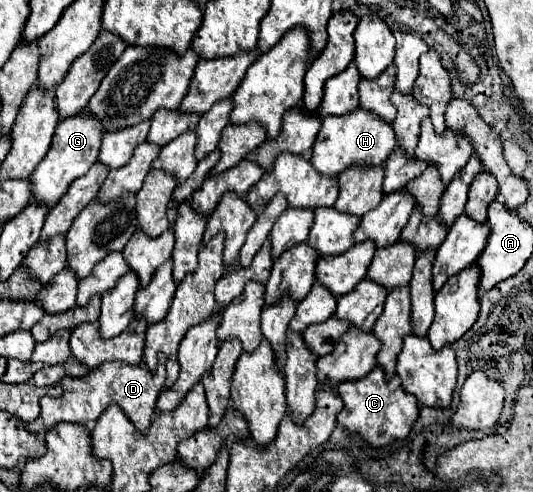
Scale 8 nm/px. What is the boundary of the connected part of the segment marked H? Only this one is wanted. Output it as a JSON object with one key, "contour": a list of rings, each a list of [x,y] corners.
{"contour":[[[357,109],[347,117],[323,117],[323,125],[317,133],[317,141],[311,151],[311,165],[317,169],[319,175],[337,177],[349,167],[379,167],[387,161],[389,153],[397,147],[393,137],[393,129],[381,117]]]}

